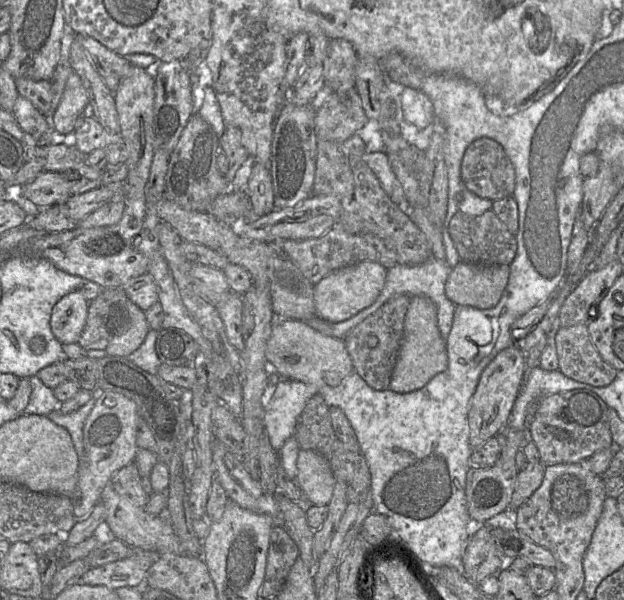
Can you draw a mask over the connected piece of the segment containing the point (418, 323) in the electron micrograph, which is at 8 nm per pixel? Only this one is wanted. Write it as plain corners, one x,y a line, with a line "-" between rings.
411,297
404,321
404,334
389,389
397,393
409,393
423,388
434,376
446,370
448,355
446,340
437,325
437,308
427,297

